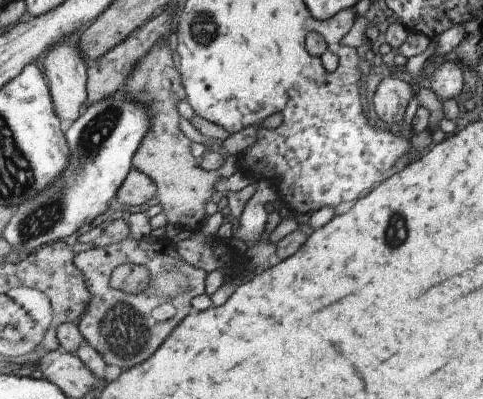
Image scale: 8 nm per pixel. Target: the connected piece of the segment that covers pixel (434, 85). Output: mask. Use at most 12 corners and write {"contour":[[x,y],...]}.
{"contour":[[448,60],[432,72],[430,90],[438,101],[462,90],[460,62]]}

